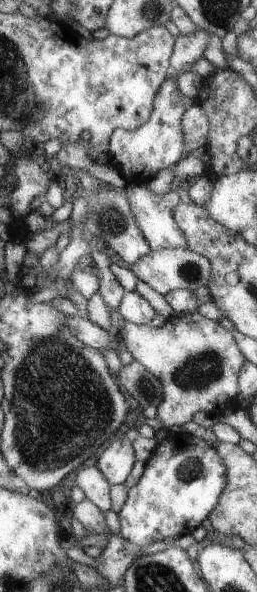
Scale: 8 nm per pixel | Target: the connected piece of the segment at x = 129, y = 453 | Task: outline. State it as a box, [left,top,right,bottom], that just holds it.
[96,434,135,486]

